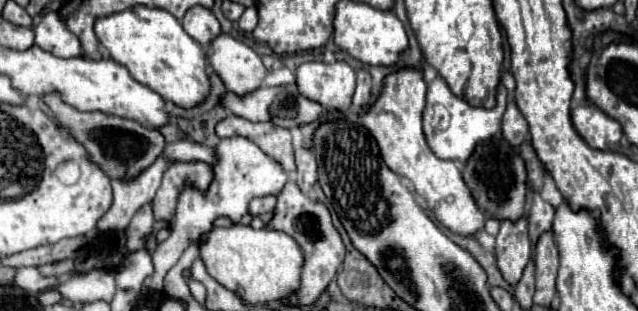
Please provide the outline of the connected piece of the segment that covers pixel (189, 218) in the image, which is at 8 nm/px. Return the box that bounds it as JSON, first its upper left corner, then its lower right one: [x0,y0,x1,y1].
[141,137,287,295]

